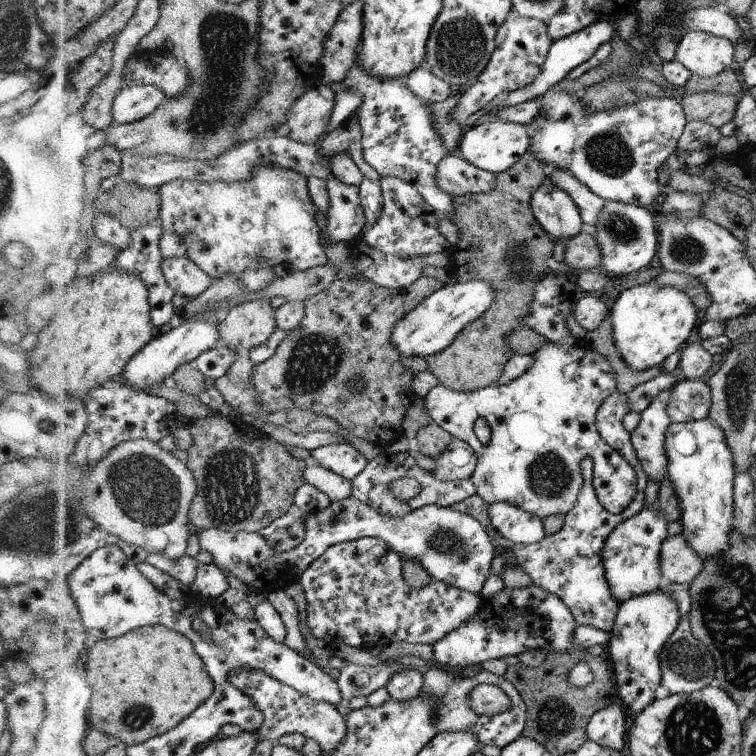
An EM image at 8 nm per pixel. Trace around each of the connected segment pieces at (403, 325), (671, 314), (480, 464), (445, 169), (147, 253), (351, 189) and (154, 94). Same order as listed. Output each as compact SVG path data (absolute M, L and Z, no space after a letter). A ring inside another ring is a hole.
M482 280L447 284L423 300L414 310L410 310L407 316L398 322L392 334L392 346L398 350L398 354L404 354L404 357L425 358L438 354L456 340L467 324L486 313L495 297L492 284Z
M654 282L629 287L615 293L616 299L612 306L612 340L614 346L630 370L642 372L662 365L670 356L681 350L681 345L690 336L692 328L701 323L701 314L695 302L686 292L672 286L658 286Z
M548 341L531 356L534 360L532 366L520 378L506 384L474 392L456 392L440 384L425 396L426 410L432 420L453 437L466 441L476 453L477 463L469 478L476 486L476 493L489 505L508 502L540 520L551 515L568 514L576 506L579 492L583 489L583 460L592 458L596 466L606 466L606 480L610 480L608 490L614 488L614 482L618 484L614 488L618 490L618 512L626 510L638 492L636 471L632 470L617 447L602 440L595 420L600 404L616 392L619 373L604 356L596 351L583 350L580 346L570 348ZM479 418L487 422L491 431L490 440L486 444L482 444L474 434L474 424Z
M453 153L444 156L436 170L436 184L450 198L492 192L498 181L498 175L482 170Z
M162 221L136 229L133 231L132 246L123 250L120 256L118 256L118 260L110 267L112 270L126 270L126 272L130 272L130 274L136 274L136 276L140 276L140 278L146 282L146 286L150 289L149 297L152 305L152 320L154 320L154 326L156 326L159 333L173 328L178 323L176 316L178 310L176 310L176 306L174 306L176 290L168 284L166 274L164 274L164 270L162 270L165 259L161 247L162 234L164 234Z
M328 178L326 180L326 190L328 190L328 212L326 212L326 227L323 232L323 240L328 242L345 242L349 244L355 240L360 234L360 230L364 228L365 218L361 205L359 190L357 186L350 186L340 182L338 178Z
M126 86L113 106L113 124L124 126L144 120L154 114L166 100L166 92L158 86Z

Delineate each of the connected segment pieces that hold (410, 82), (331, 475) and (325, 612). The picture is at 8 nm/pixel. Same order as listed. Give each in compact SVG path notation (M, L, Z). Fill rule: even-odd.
M424 63L408 74L405 83L410 90L428 103L444 102L450 97L450 85L436 78Z
M312 461L306 463L306 484L311 484L315 489L324 492L332 503L343 501L352 494L351 480Z
M361 538L352 542L343 542L335 544L327 549L327 552L316 558L314 562L304 571L302 580L304 588L304 596L306 598L306 614L307 624L311 633L320 640L328 642L328 644L339 644L344 643L344 646L357 647L360 650L366 650L367 652L376 652L379 649L387 646L392 646L392 642L410 642L410 644L431 644L446 638L446 634L450 634L452 630L458 630L460 626L464 626L464 622L468 622L480 608L482 596L481 593L471 593L465 590L458 590L454 586L448 586L444 582L430 581L428 586L416 590L416 588L410 588L408 583L403 577L403 559L400 558L399 554L396 554L384 540L381 538Z

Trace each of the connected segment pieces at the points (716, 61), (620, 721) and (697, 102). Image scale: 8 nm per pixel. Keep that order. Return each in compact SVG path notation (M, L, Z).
M689 31L681 38L674 60L684 63L692 75L715 77L734 62L734 44L727 38Z
M615 701L596 713L587 729L587 740L592 740L604 748L623 752L626 746L626 712L624 705Z
M717 92L689 93L680 98L680 106L688 120L707 122L720 128L732 121L739 98Z

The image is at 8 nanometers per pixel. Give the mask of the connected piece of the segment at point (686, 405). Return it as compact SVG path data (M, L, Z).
M684 379L671 389L666 410L672 423L687 423L709 417L711 390L706 379Z

